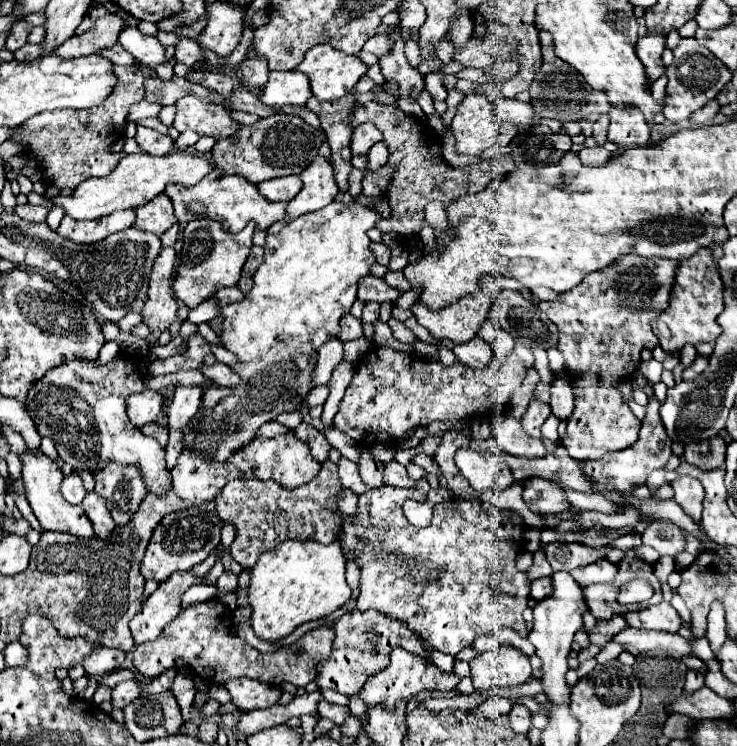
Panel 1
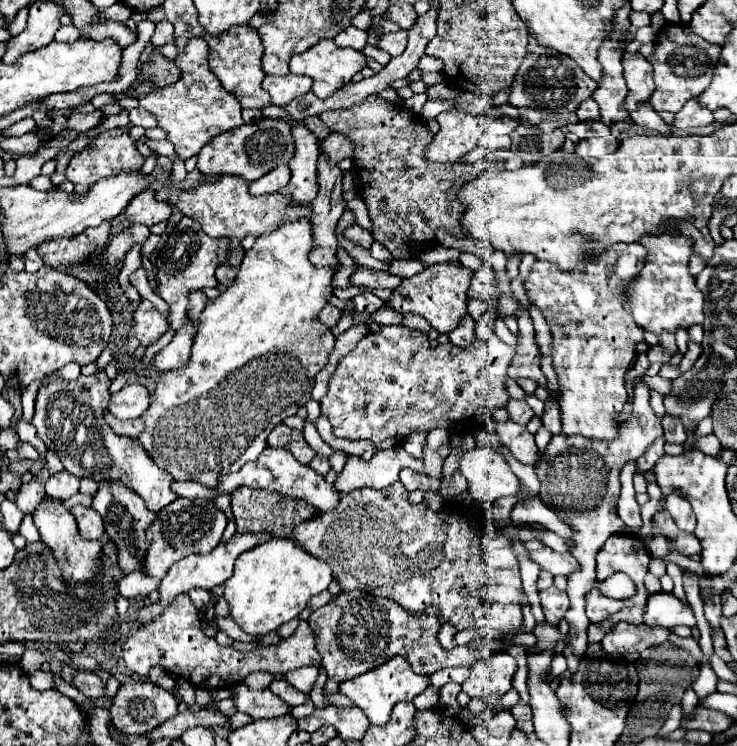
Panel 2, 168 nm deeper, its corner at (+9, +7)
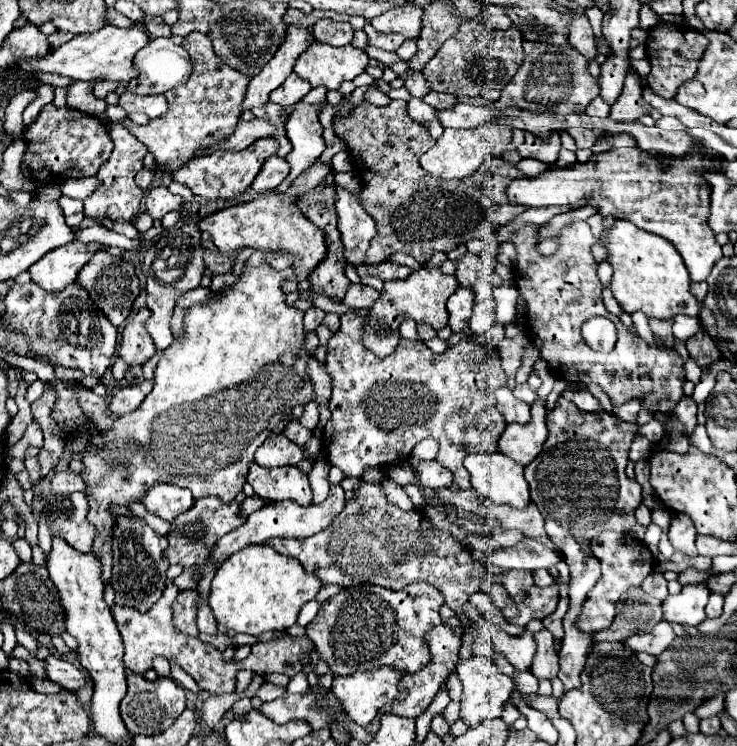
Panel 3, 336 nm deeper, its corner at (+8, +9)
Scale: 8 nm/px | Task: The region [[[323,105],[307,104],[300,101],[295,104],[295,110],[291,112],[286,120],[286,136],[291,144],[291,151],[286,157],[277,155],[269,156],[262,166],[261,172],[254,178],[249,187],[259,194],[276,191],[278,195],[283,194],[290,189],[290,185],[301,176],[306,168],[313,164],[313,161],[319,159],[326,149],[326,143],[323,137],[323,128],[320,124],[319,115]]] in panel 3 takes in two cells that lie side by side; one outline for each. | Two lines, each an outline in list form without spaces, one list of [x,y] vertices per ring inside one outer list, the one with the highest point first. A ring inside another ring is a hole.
[[[300,101],[295,104],[295,110],[287,118],[285,128],[291,151],[285,160],[290,164],[291,170],[285,180],[275,188],[278,195],[285,195],[294,179],[301,176],[326,149],[323,128],[319,120],[322,107],[323,105]]]
[[[269,156],[262,166],[261,172],[254,178],[249,187],[259,194],[275,191],[290,172],[290,164],[285,157]]]

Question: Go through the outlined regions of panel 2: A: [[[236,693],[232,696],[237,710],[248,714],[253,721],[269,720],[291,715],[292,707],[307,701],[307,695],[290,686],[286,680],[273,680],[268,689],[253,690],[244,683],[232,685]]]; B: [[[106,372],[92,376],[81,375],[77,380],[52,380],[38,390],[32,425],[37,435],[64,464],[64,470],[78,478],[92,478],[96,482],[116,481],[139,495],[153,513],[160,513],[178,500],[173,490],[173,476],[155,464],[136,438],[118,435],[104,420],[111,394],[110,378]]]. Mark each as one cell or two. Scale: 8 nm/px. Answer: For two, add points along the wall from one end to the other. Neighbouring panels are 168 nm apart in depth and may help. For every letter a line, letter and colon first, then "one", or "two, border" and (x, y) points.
A: two, border (267, 689), (270, 689), (291, 707)
B: one

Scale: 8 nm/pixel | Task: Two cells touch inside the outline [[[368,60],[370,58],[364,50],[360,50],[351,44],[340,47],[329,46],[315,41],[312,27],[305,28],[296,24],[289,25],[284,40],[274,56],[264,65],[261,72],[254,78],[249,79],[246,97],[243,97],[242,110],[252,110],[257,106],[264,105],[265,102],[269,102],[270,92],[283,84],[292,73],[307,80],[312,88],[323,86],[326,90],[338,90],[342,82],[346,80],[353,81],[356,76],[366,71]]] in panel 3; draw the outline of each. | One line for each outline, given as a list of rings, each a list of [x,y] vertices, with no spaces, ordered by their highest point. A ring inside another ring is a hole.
[[[292,24],[287,26],[286,35],[274,56],[264,65],[262,71],[249,79],[246,97],[243,97],[242,110],[252,110],[269,102],[269,95],[293,73],[296,60],[302,52],[315,42],[312,27],[305,28]]]
[[[315,41],[310,44],[306,52],[302,52],[298,56],[293,67],[293,73],[307,80],[312,88],[323,86],[326,90],[338,90],[342,82],[353,81],[356,76],[366,71],[368,60],[370,58],[364,50],[360,50],[351,44],[335,47]]]

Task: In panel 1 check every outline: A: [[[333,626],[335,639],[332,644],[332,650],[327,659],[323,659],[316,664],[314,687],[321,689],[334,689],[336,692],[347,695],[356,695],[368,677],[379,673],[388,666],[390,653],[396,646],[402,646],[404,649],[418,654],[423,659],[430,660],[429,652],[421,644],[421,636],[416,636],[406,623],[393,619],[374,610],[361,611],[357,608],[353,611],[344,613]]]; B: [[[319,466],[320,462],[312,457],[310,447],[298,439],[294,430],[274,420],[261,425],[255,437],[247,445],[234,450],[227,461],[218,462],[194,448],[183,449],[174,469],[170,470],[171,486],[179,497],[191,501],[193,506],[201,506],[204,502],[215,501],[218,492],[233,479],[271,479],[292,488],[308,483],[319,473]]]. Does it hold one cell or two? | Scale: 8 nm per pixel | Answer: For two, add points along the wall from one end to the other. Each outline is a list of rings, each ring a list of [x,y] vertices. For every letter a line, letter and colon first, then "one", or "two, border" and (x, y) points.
A: one
B: two, border (290, 430), (271, 438), (255, 436)

